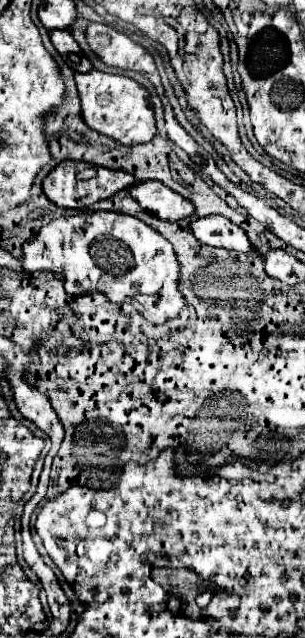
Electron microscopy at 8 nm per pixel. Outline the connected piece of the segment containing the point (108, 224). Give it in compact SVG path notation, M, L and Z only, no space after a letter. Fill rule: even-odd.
M96 210L92 214L62 216L58 220L52 220L38 232L38 236L34 240L24 244L22 266L26 272L34 272L34 270L62 272L66 292L70 296L80 296L86 292L102 292L114 304L130 302L152 324L166 324L168 320L176 318L180 314L180 310L186 306L186 298L182 296L182 292L178 288L180 262L176 258L172 244L160 232L156 232L154 228L144 224L140 218L120 214L120 212ZM146 294L160 294L158 302L152 308L144 308L138 302L138 298L146 296Z

